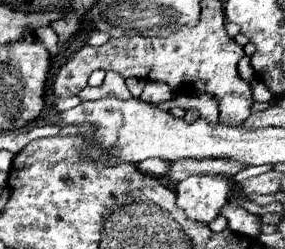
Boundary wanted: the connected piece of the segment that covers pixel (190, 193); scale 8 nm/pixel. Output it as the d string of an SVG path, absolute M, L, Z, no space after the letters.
M189 176L177 184L177 206L189 220L209 224L227 202L231 182L223 176Z

